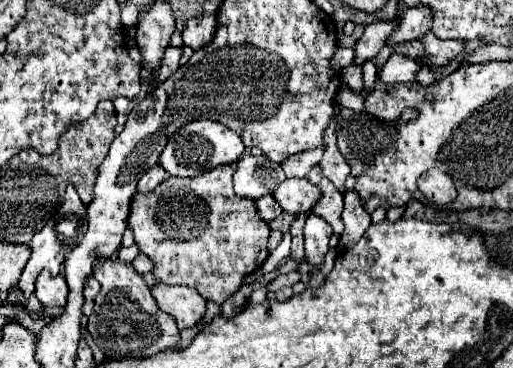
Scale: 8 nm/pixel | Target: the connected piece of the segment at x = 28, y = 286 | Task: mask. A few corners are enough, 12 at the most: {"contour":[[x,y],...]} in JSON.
{"contour":[[46,225],[28,245],[32,255],[18,287],[34,293],[42,269],[58,275],[64,255],[76,241],[62,241],[54,225]]}

